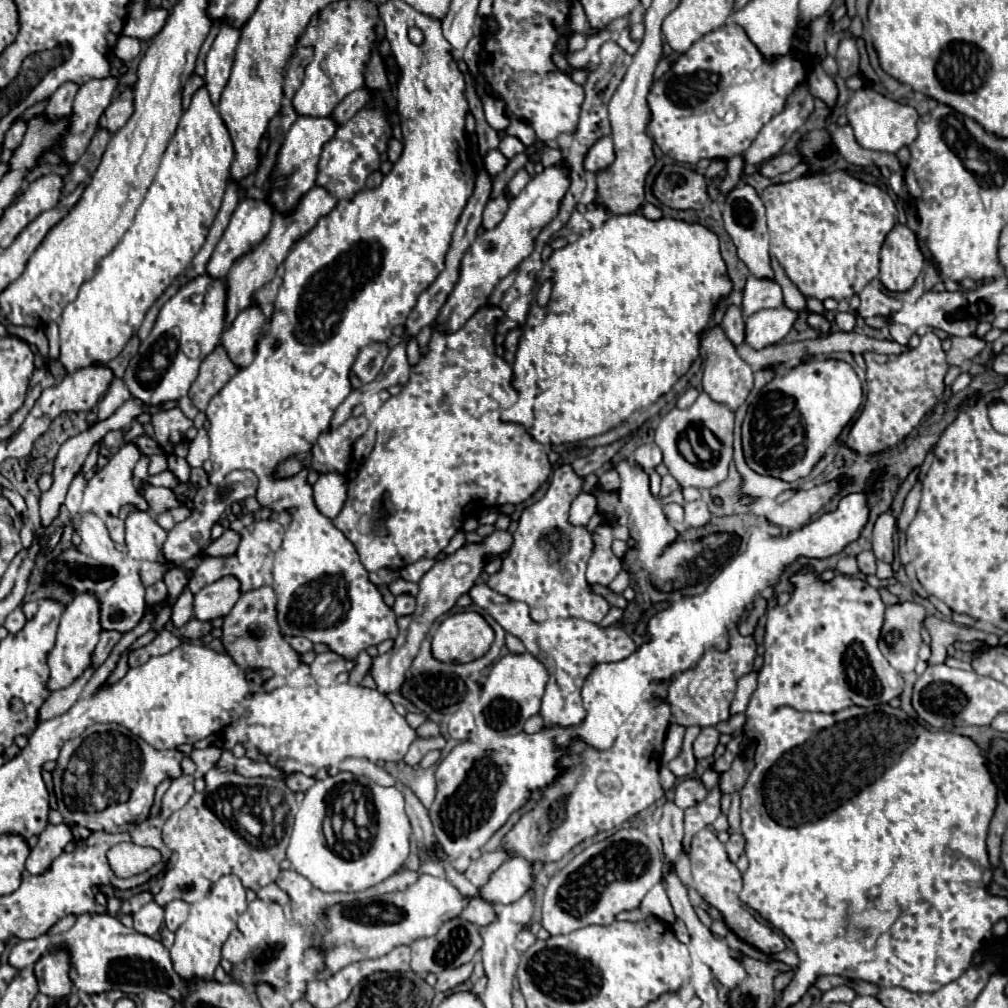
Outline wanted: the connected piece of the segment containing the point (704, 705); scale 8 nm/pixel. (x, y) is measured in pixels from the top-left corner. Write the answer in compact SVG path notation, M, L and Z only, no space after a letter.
M729 629L729 651L721 653L721 651L707 651L699 663L681 673L679 677L675 677L669 683L669 693L667 693L667 703L671 707L671 715L675 717L677 725L683 727L715 727L719 721L727 721L729 719L729 705L735 697L735 687L739 677L747 675L753 671L753 659L755 659L755 641L753 637L743 637L739 635L737 629Z

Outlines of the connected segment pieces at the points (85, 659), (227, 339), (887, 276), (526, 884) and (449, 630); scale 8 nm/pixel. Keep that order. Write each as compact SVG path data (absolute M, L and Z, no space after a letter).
M91 593L75 595L75 599L65 607L65 611L61 615L57 641L51 649L51 653L47 655L47 665L49 665L47 687L49 687L49 691L63 689L63 687L71 685L71 681L75 681L79 675L83 675L83 671L91 665L91 653L93 653L95 645L99 643L99 633L101 633L99 603L97 603L95 595L91 595Z
M260 304L241 311L221 336L221 345L238 367L238 371L251 365L255 358L257 341L264 335L262 328L268 326L265 325L265 315L259 311Z
M897 223L879 255L879 279L889 291L907 291L923 269L923 255L907 225Z
M519 855L503 861L489 877L487 885L477 889L477 895L487 903L515 903L533 887L531 863Z
M455 613L433 635L433 657L443 663L469 663L489 651L493 637L493 629L479 613Z

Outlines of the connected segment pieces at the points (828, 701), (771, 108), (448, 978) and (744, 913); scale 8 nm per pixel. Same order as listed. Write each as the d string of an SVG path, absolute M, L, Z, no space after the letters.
M803 571L793 577L795 591L791 601L783 607L775 607L767 613L765 627L765 663L759 671L759 685L751 695L749 707L745 711L747 717L761 717L773 713L777 707L789 705L797 711L821 711L821 713L837 713L845 707L873 707L899 697L903 691L903 677L895 671L889 661L881 655L877 643L883 625L885 605L879 597L879 591L869 583L837 575L829 583L819 581L813 571Z
M725 23L723 27L695 41L695 45L687 49L687 53L681 53L675 65L653 85L647 97L653 113L649 131L653 133L659 149L679 163L695 165L699 159L731 159L735 155L743 155L761 127L783 111L787 97L799 83L805 81L805 75L807 65L797 61L793 53L777 57L775 63L765 63L743 27Z
M465 963L457 969L445 969L443 973L437 975L437 983L435 983L435 991L449 991L455 985L461 985L469 979L469 975L473 973L473 963Z
M703 829L699 833L695 833L693 841L691 841L691 849L689 849L689 857L691 857L691 869L693 869L693 887L699 891L699 895L713 907L717 907L723 915L723 921L725 925L747 945L767 953L767 955L777 955L785 949L785 943L783 939L773 931L769 929L767 925L759 923L745 907L743 903L739 901L737 893L741 891L743 887L743 879L741 879L741 873L739 869L729 861L727 853L725 853L725 847L723 843L719 843L719 839L715 837L713 831L709 829Z

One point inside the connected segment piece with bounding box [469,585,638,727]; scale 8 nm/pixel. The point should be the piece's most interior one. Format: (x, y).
(569, 648)

